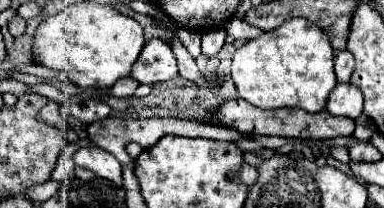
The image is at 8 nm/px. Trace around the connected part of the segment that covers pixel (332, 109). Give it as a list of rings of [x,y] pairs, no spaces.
[[[346,83],[346,85],[336,85],[328,97],[328,105],[326,111],[330,115],[336,117],[350,117],[356,119],[362,113],[362,93],[358,93],[358,89],[354,89],[354,85]]]

